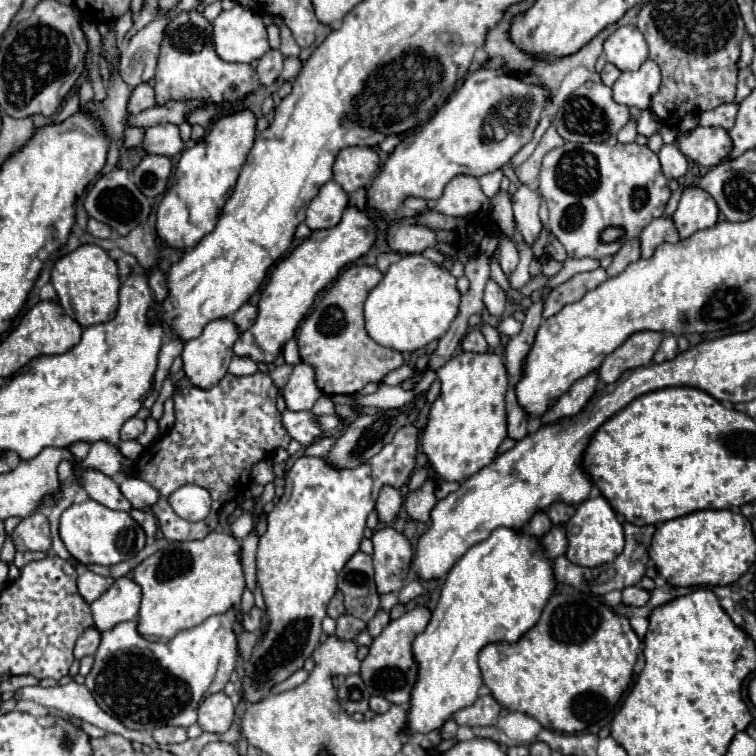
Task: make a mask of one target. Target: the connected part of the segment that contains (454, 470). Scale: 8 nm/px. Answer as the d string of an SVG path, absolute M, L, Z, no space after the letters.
M463 352L437 370L441 394L431 404L429 422L423 432L423 452L435 474L449 482L463 482L497 456L499 444L507 438L507 370L495 352Z

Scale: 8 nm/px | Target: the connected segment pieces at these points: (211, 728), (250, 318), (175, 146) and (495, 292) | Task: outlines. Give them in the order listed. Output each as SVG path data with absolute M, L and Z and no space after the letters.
M225 692L207 696L199 706L199 726L205 732L227 732L233 724L235 706Z
M243 304L235 314L233 314L233 322L241 328L241 330L247 330L251 328L251 324L257 320L257 306L255 304Z
M159 124L159 126L147 128L145 140L143 140L143 148L149 154L173 156L173 154L183 152L185 144L181 140L179 126L175 126L175 124Z
M489 280L487 286L485 286L483 302L485 302L485 308L487 308L493 316L503 316L505 306L507 306L505 294L503 294L503 290L501 290L493 280Z

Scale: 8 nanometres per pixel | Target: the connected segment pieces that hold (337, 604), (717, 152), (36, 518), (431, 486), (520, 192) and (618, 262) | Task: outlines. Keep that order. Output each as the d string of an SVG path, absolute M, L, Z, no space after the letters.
M337 592L335 596L333 596L333 600L329 602L329 606L327 606L327 614L331 616L331 618L339 618L339 616L343 616L343 614L347 614L347 610L345 610L345 604L343 604L343 592Z
M697 126L689 134L679 134L677 146L695 164L711 168L725 160L731 152L731 138L723 128Z
M35 512L27 518L23 518L13 534L13 544L19 552L27 550L49 550L51 548L51 534L49 534L49 520L43 512Z
M429 478L429 480L425 480L425 484L419 490L407 492L405 510L413 520L419 520L425 524L431 520L431 508L437 504L435 488L437 488L437 482L433 478Z
M519 184L517 192L513 194L513 216L519 232L529 244L537 240L543 226L539 220L539 204L541 204L539 190L527 184Z
M635 238L635 240L629 240L629 242L623 244L623 248L613 256L613 262L611 262L611 266L607 268L607 274L609 274L609 276L621 274L621 272L625 270L625 266L631 264L631 262L635 262L635 260L639 260L639 256L641 256L639 240L637 240L637 238Z

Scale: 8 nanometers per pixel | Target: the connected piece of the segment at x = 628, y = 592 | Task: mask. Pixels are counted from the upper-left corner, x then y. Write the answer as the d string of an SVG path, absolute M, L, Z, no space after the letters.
M631 586L631 588L623 590L623 604L643 606L643 604L647 604L647 600L649 600L649 592L643 590L641 586Z

